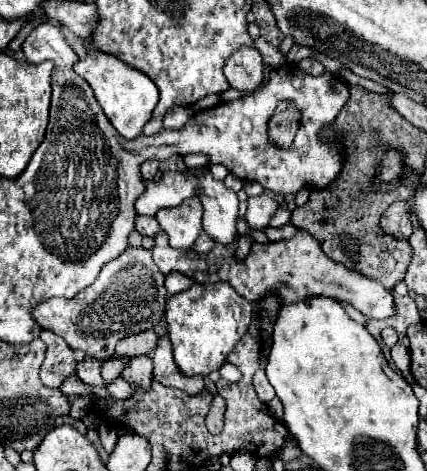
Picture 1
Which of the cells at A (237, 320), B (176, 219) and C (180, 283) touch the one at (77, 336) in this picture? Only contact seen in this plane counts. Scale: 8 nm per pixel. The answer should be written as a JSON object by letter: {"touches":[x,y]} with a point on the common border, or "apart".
{"A":{"touches":[165,306]},"B":"apart","C":{"touches":[165,286]}}

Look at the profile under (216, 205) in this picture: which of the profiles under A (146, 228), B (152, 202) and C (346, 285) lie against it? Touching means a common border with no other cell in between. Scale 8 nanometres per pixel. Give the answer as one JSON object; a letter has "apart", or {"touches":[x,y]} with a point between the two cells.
{"A":"apart","B":{"touches":[195,177]},"C":{"touches":[225,244]}}

